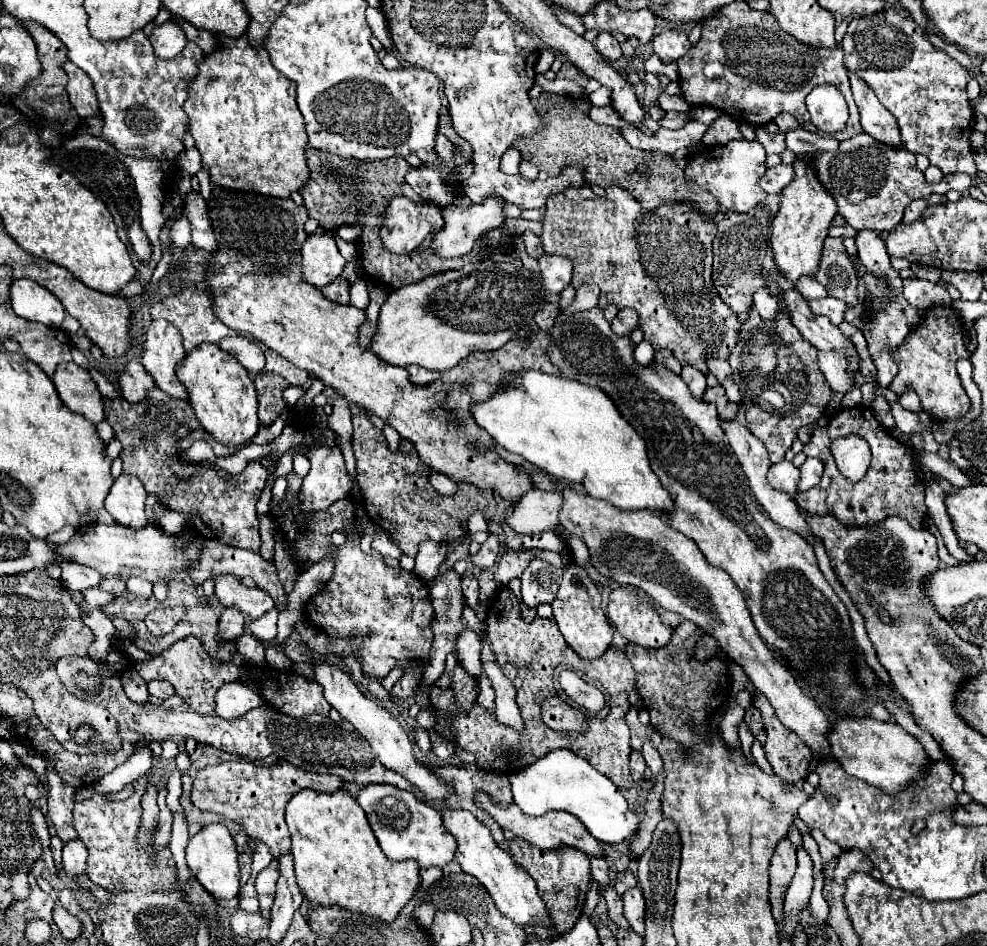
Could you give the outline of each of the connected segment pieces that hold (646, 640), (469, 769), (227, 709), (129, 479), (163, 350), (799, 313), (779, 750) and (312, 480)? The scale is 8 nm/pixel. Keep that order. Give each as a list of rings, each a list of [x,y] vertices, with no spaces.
[[[616,589],[610,593],[608,619],[624,639],[642,647],[664,647],[672,635],[672,629],[660,621],[650,605],[638,603],[632,589]]]
[[[434,765],[432,771],[434,771],[438,777],[446,779],[446,781],[448,781],[450,785],[454,785],[454,789],[456,789],[456,793],[454,793],[452,797],[448,797],[448,799],[444,801],[444,805],[460,807],[460,809],[466,809],[466,811],[474,813],[474,815],[492,831],[494,841],[496,841],[496,843],[504,843],[504,831],[502,831],[500,825],[492,819],[490,813],[486,813],[486,811],[482,811],[482,809],[476,807],[474,795],[476,795],[476,791],[484,791],[484,793],[488,793],[488,795],[492,797],[492,801],[494,801],[496,805],[508,807],[508,805],[512,803],[512,793],[510,793],[510,781],[508,781],[508,777],[506,777],[506,775],[502,777],[500,773],[492,773],[492,771],[482,771],[482,769],[478,769],[476,765],[442,765],[442,767],[436,767],[436,765]]]
[[[234,681],[234,683],[224,685],[216,693],[216,715],[224,719],[234,719],[262,705],[266,705],[262,693],[258,691],[256,685],[250,685],[250,683]]]
[[[122,473],[106,497],[106,511],[120,523],[130,527],[144,527],[146,517],[146,489],[138,477]]]
[[[152,321],[146,331],[142,365],[154,377],[156,387],[174,399],[188,399],[186,387],[176,377],[176,367],[184,361],[182,337],[168,321]]]
[[[782,291],[784,293],[784,305],[788,305],[788,313],[792,313],[792,323],[796,329],[800,329],[802,337],[810,341],[816,349],[842,349],[848,357],[848,371],[858,371],[858,355],[850,339],[842,335],[842,331],[830,323],[828,317],[814,315],[810,311],[808,301],[796,291]]]
[[[764,695],[754,697],[754,707],[762,713],[764,719],[764,727],[768,733],[764,751],[774,773],[790,783],[806,779],[812,761],[812,751],[808,751],[808,745],[804,745],[804,741],[800,741],[796,733],[780,723]]]
[[[312,445],[308,449],[308,459],[312,467],[304,477],[302,489],[298,493],[300,511],[324,511],[334,501],[350,495],[352,481],[338,447]]]

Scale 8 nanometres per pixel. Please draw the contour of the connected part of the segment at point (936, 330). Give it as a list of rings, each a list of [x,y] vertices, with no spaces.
[[[952,307],[928,309],[924,321],[892,353],[898,365],[898,375],[894,377],[890,391],[902,397],[904,391],[914,389],[914,393],[920,397],[922,409],[934,419],[962,419],[970,411],[970,397],[966,395],[956,371],[956,361],[970,357],[962,337],[964,325],[960,315]]]

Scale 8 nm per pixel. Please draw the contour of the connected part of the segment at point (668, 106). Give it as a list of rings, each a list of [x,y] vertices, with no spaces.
[[[660,93],[658,101],[660,101],[660,107],[662,107],[664,111],[680,111],[680,113],[686,113],[686,111],[692,109],[692,105],[690,105],[686,99],[682,99],[680,95]]]

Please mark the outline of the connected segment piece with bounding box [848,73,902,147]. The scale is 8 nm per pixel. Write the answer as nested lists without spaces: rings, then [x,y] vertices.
[[[850,73],[848,77],[850,77],[854,101],[860,109],[862,129],[882,143],[900,147],[902,143],[900,143],[900,129],[898,129],[896,117],[892,117],[892,113],[888,113],[888,109],[880,105],[878,97],[872,93],[872,89],[864,81],[856,77],[856,73]]]

